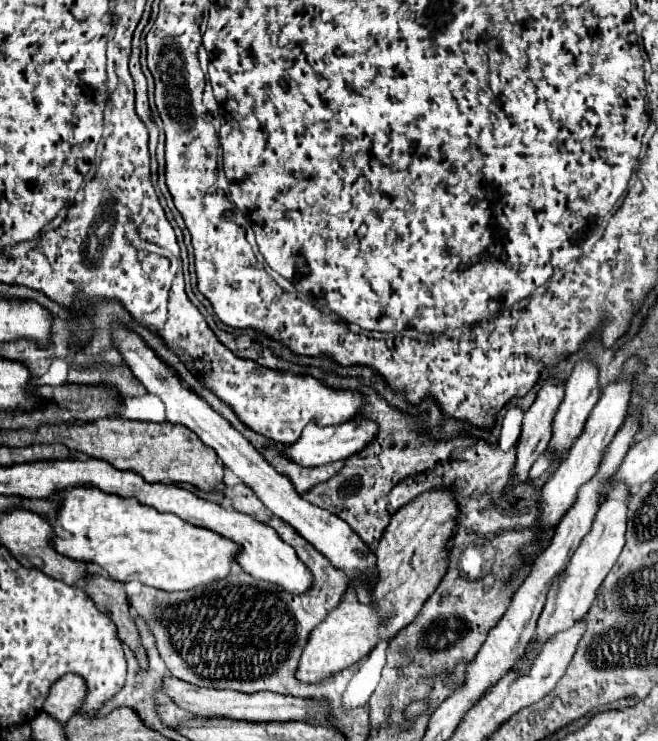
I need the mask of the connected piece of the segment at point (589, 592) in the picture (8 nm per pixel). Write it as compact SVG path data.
M622 481L612 483L612 489L608 491L604 503L600 505L600 511L596 513L596 519L592 523L590 533L582 539L582 543L578 545L578 549L574 551L568 567L554 579L550 591L548 591L548 599L546 605L542 609L542 615L538 619L538 629L536 629L536 637L538 637L538 645L544 643L546 639L550 639L552 635L572 627L572 623L580 617L584 617L596 597L598 587L602 585L602 581L606 579L606 575L610 573L610 569L614 567L622 547L624 547L624 533L626 533L626 515L628 515L628 499L630 499L630 491L628 485Z

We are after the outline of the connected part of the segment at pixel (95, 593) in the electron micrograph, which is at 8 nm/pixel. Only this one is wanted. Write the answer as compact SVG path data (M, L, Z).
M94 573L86 579L86 593L96 603L96 607L116 623L120 639L134 651L138 665L146 671L148 657L146 657L146 649L142 647L138 627L130 615L130 603L124 591L124 583Z

